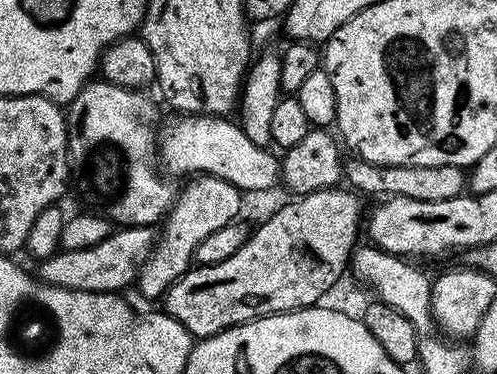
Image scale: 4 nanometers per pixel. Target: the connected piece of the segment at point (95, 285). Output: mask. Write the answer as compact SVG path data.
M151 226L125 227L113 230L106 241L90 245L90 249L59 250L39 264L39 278L50 287L71 291L123 292L123 287L137 278L137 272L154 247L154 231Z

